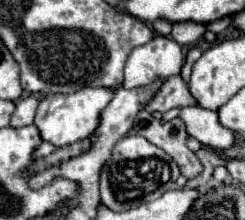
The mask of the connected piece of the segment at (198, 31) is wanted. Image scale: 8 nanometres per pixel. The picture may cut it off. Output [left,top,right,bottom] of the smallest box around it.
[171,21,205,45]

